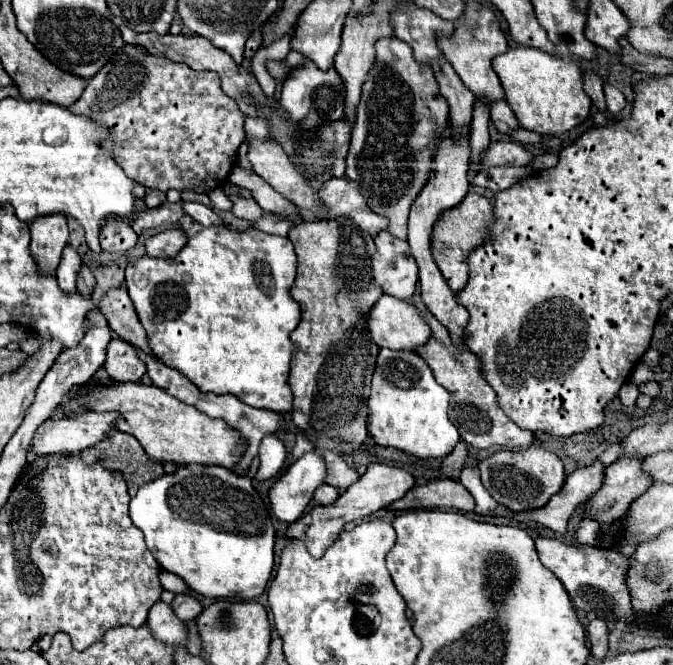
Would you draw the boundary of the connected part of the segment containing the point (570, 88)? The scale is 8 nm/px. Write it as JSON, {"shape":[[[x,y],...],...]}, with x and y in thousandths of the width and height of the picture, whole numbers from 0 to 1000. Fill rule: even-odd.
{"shape":[[[762,71],[733,89],[733,104],[741,113],[750,149],[777,194],[804,203],[831,203],[872,179],[878,149],[866,137],[866,107],[848,83],[819,83],[804,74]]]}

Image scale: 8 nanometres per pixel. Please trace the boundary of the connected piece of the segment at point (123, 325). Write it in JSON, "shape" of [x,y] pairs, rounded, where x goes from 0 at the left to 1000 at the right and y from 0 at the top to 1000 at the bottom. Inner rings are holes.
{"shape":[[[177,432],[177,435],[168,435],[168,438],[159,438],[147,456],[147,462],[153,465],[153,471],[159,474],[159,483],[162,483],[162,492],[165,498],[192,513],[195,519],[207,522],[210,528],[215,531],[224,531],[224,522],[221,522],[221,510],[218,510],[218,501],[212,495],[212,489],[207,486],[207,477],[198,465],[198,456],[189,444],[189,435],[186,432]]]}

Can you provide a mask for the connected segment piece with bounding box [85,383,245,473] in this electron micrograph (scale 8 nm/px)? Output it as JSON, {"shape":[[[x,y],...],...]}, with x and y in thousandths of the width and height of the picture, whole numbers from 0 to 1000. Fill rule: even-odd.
{"shape":[[[174,576],[174,582],[144,582],[144,588],[132,588],[126,600],[132,600],[132,618],[177,618],[180,630],[174,630],[174,645],[207,660],[215,681],[239,699],[325,699],[352,711],[352,699],[364,678],[358,651],[340,642],[331,630],[316,630],[299,621],[239,582]]]}

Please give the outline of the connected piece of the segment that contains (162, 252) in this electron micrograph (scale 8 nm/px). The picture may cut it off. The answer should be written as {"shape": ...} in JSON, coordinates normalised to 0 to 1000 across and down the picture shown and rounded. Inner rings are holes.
{"shape":[[[251,344],[215,359],[215,377],[221,386],[260,386],[275,365],[278,356],[269,344]]]}

